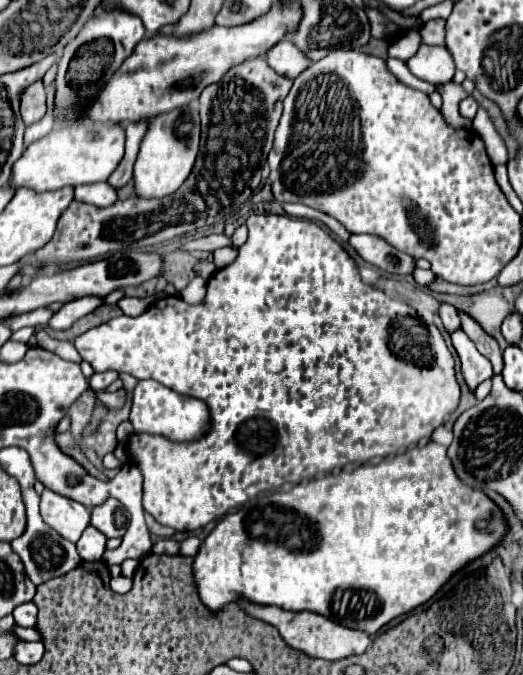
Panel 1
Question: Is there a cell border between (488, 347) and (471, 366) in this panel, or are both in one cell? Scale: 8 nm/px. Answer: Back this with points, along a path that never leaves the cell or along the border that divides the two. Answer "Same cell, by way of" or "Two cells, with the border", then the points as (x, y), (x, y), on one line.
Two cells, with the border (461, 329), (468, 335), (468, 338), (471, 338), (478, 352), (485, 356), (487, 361), (491, 362), (493, 375)

